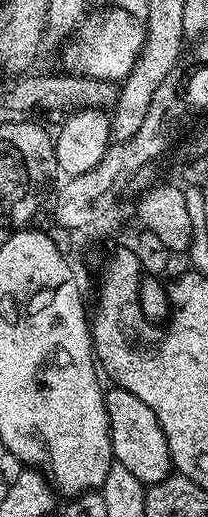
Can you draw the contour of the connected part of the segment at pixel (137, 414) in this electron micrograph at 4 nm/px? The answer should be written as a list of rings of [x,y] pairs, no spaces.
[[[120,388],[105,390],[105,407],[115,462],[127,468],[146,487],[154,486],[168,477],[173,470],[173,461],[167,448],[167,436],[163,436],[163,428],[159,428],[155,412],[151,412],[151,408],[147,408],[139,396],[131,396],[131,392]]]

